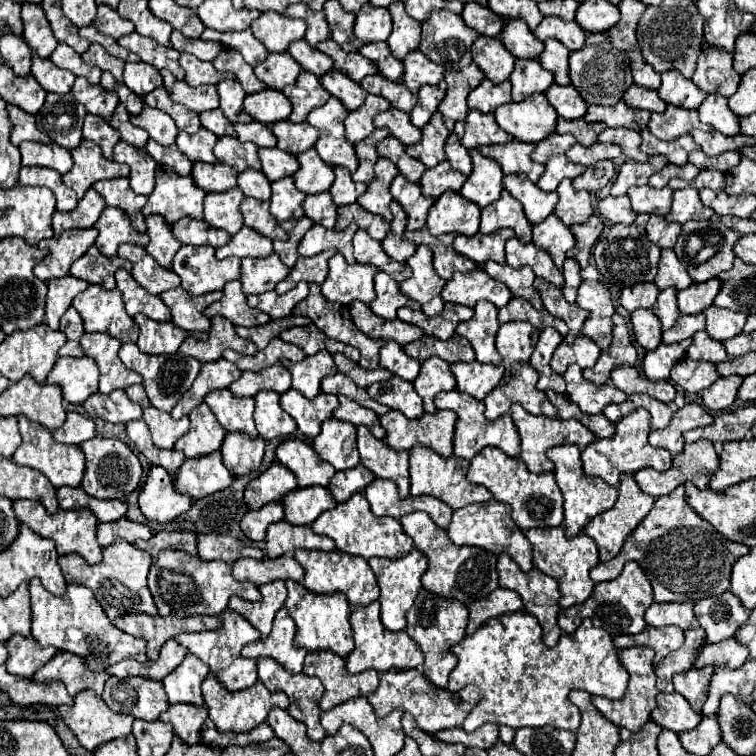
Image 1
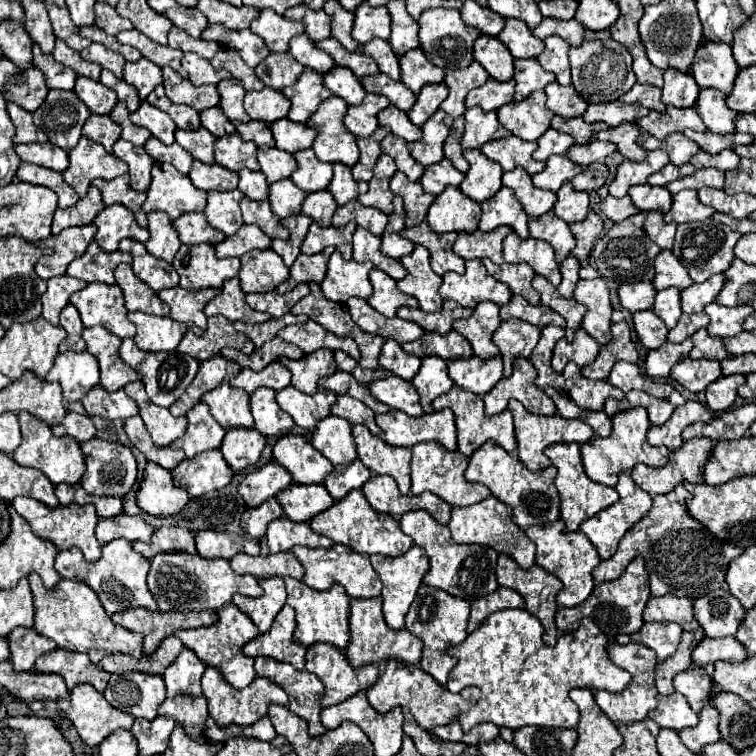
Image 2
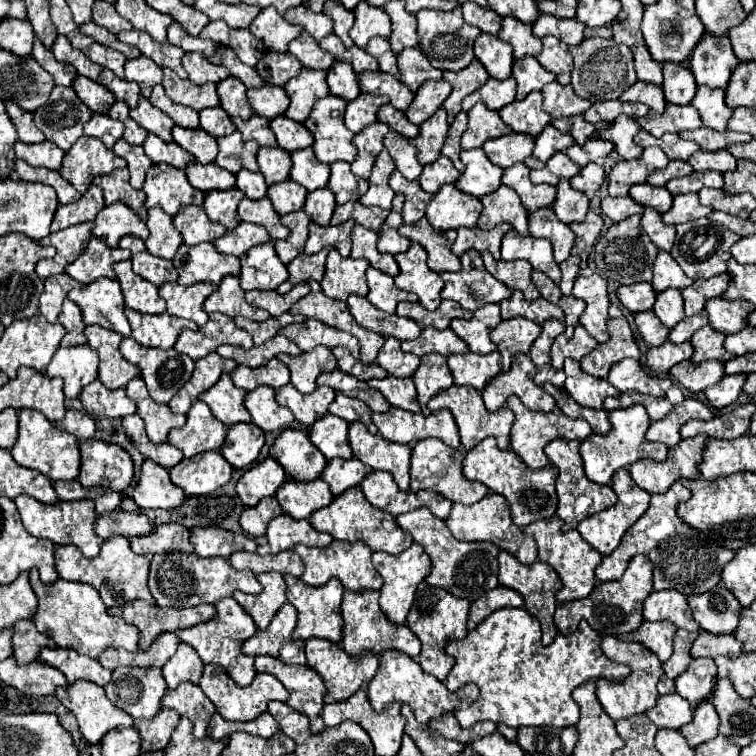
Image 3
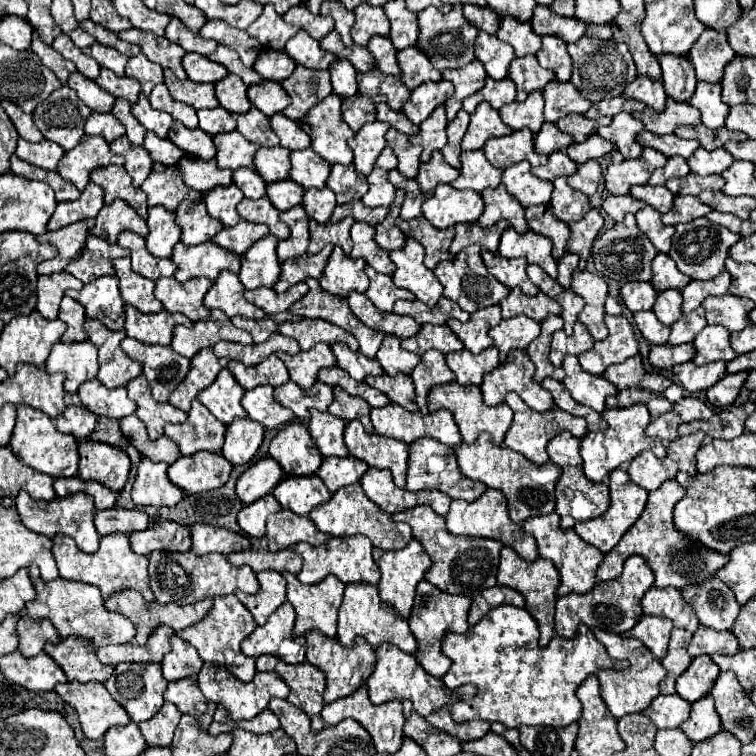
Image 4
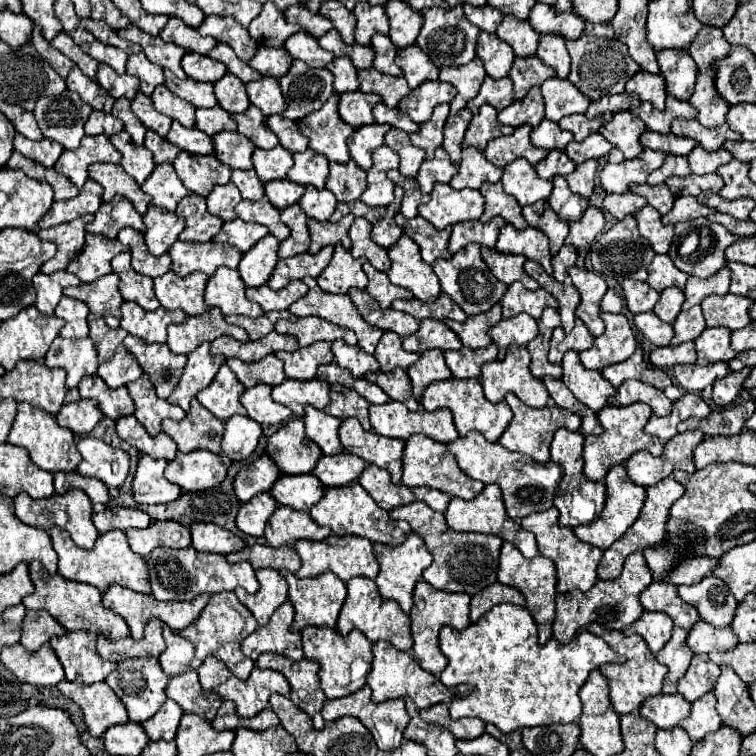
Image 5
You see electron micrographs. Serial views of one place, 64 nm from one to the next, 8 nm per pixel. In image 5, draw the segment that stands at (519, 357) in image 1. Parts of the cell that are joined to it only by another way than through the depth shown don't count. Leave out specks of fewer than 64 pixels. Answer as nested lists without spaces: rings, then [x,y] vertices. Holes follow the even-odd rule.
[[[518,314],[512,318],[502,318],[502,322],[492,326],[488,334],[494,340],[494,344],[500,348],[498,358],[502,358],[510,344],[526,346],[530,340],[534,340],[538,336],[538,324],[532,316]]]

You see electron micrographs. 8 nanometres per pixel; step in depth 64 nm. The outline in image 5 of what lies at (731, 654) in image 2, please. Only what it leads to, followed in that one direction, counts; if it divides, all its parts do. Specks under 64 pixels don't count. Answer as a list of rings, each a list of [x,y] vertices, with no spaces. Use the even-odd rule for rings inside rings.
[[[698,620],[694,628],[688,632],[688,646],[694,654],[708,654],[708,652],[728,652],[736,648],[738,640],[732,628],[712,628]]]

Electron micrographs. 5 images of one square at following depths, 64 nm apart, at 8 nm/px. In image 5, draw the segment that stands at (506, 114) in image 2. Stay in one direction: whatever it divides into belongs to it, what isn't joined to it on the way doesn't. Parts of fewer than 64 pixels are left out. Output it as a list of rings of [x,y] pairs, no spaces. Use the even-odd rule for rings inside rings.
[[[532,88],[524,100],[514,100],[514,104],[506,106],[504,110],[498,112],[498,120],[506,126],[538,126],[544,120],[544,100],[540,94],[540,88]]]

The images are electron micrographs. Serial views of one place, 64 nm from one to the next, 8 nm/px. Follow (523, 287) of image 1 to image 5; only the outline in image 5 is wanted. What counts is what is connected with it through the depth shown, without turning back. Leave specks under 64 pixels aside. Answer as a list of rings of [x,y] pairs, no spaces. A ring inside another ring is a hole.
[[[482,248],[482,258],[486,262],[486,266],[490,268],[490,272],[504,284],[514,284],[514,282],[522,282],[524,288],[528,290],[536,290],[540,288],[540,284],[536,280],[532,280],[526,272],[524,272],[524,262],[526,256],[508,256],[508,254],[500,254],[498,250],[490,250],[490,248]]]

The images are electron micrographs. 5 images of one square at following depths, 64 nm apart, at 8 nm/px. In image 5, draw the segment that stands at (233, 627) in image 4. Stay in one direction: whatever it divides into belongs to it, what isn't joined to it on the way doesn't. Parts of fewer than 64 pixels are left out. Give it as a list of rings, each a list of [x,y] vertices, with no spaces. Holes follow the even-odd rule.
[[[220,592],[220,594],[212,596],[212,600],[208,602],[208,606],[200,614],[200,618],[196,622],[192,622],[188,628],[180,630],[178,634],[194,644],[198,660],[204,660],[206,656],[214,656],[214,658],[222,660],[232,674],[236,674],[238,678],[244,680],[254,670],[254,660],[250,660],[248,656],[244,656],[240,652],[240,642],[248,634],[252,634],[256,626],[258,624],[254,620],[252,612],[244,604],[240,604],[240,600],[236,598],[234,592]]]

